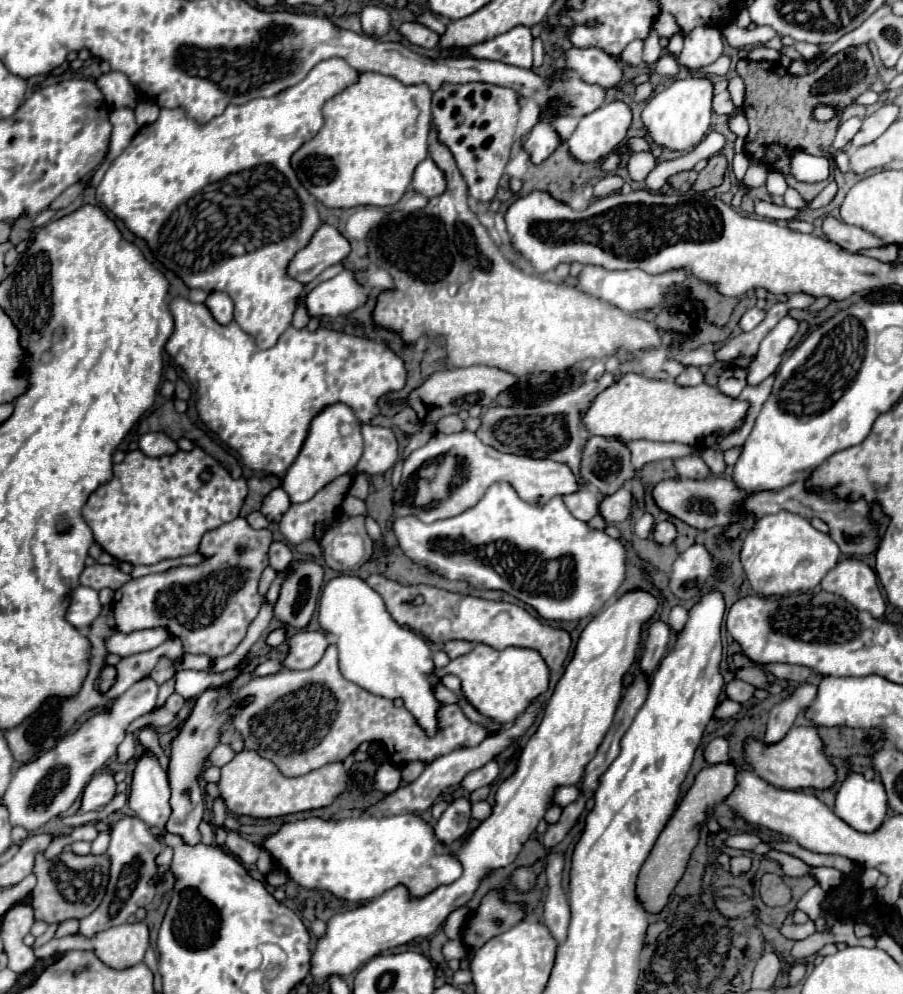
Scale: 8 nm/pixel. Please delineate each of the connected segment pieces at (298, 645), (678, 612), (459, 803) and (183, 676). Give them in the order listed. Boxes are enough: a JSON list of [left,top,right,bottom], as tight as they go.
[[283,630,329,670],[669,606,689,634],[435,796,471,844],[174,670,237,698]]

